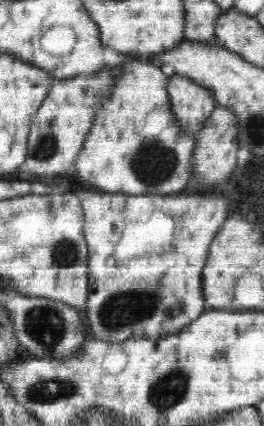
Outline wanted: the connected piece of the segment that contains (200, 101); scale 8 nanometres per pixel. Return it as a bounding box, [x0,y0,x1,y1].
[169,75,216,133]

